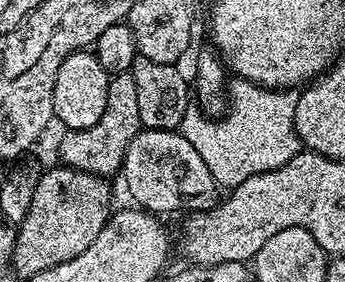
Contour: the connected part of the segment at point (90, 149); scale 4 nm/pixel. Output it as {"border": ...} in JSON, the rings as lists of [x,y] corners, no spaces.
{"border":[[[124,71],[110,78],[107,85],[107,109],[103,109],[103,117],[82,131],[64,132],[57,151],[61,154],[60,162],[77,171],[86,171],[92,175],[110,177],[125,166],[127,145],[135,141],[135,137],[143,130],[139,121],[139,100],[135,90],[135,77]]]}

